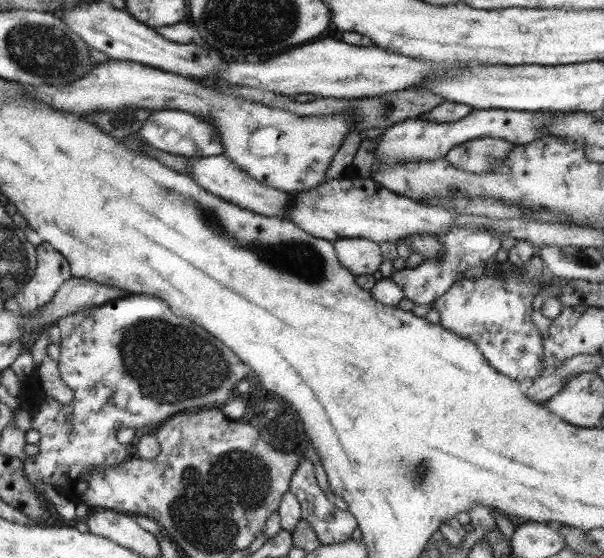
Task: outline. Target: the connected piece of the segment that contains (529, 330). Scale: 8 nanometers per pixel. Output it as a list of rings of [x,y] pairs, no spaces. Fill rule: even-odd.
[[[533,255],[523,267],[513,267],[509,275],[487,275],[475,279],[455,279],[455,283],[437,297],[431,305],[439,311],[439,325],[447,331],[469,339],[487,359],[487,363],[497,369],[501,375],[527,387],[535,377],[539,377],[543,367],[543,345],[541,333],[531,321],[531,301],[539,295],[537,277],[545,275],[543,261]]]

